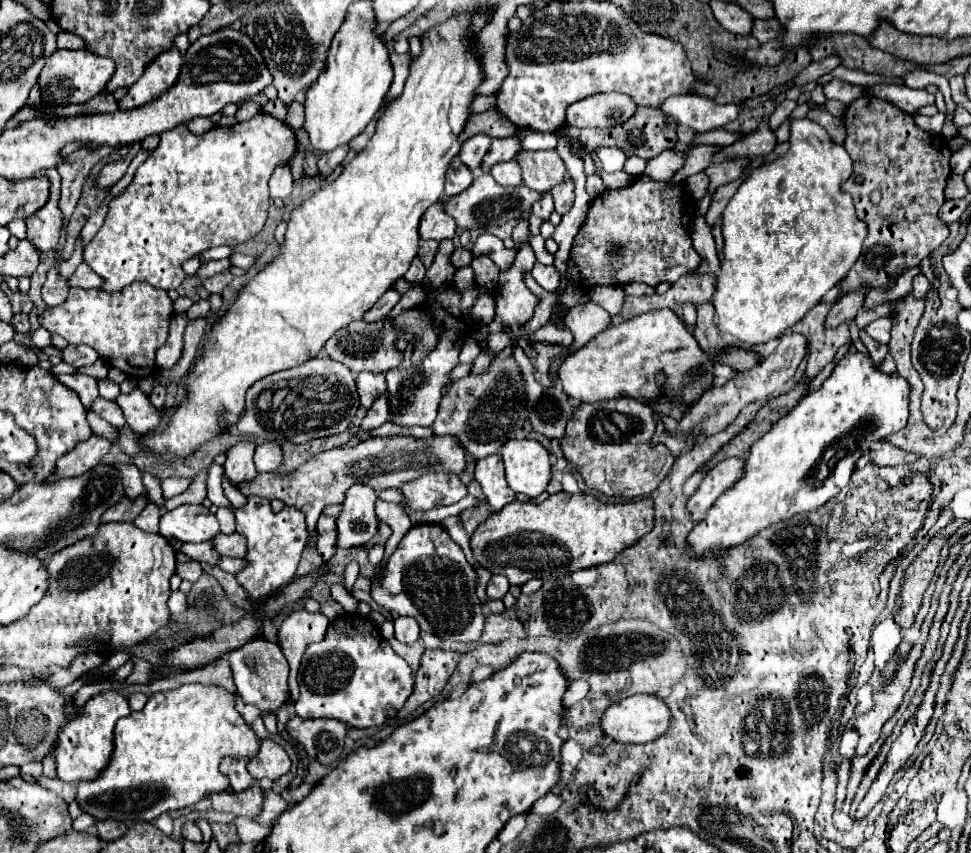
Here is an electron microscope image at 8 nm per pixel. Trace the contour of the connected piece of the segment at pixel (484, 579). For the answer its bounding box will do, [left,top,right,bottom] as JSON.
[476,567,492,603]

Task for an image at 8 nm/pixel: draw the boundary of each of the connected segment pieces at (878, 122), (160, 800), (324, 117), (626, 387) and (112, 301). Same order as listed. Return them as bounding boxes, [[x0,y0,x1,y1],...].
[[838,95,952,295],[76,685,258,823],[304,3,392,153],[558,309,714,403],[40,281,172,377]]

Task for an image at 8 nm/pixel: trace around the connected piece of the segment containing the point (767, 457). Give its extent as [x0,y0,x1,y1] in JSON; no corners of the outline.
[686,353,910,561]

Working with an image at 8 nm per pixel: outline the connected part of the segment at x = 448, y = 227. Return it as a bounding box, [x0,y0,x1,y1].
[418,203,456,239]

